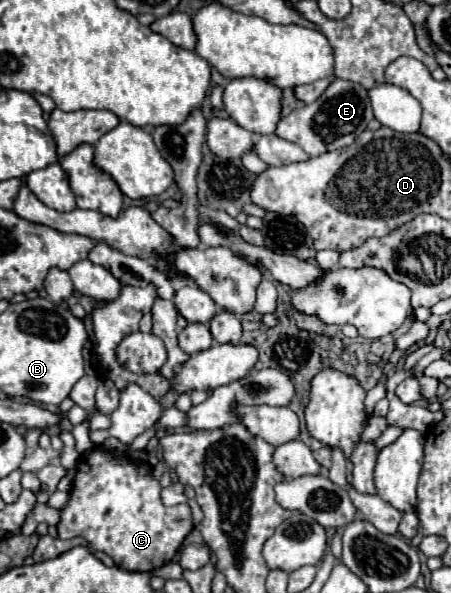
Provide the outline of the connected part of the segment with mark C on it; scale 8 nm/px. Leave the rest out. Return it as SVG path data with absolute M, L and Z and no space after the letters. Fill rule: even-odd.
M95 448L79 458L69 504L61 510L57 524L59 538L81 536L95 550L109 554L117 566L151 572L171 562L185 536L193 530L191 508L187 504L165 508L159 492L161 486L151 478L149 466L139 466L127 456Z

